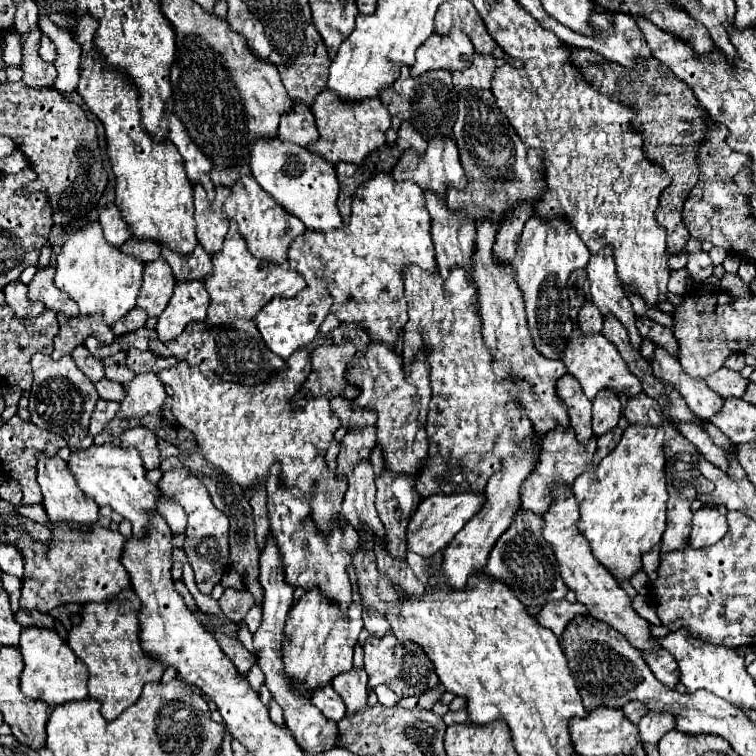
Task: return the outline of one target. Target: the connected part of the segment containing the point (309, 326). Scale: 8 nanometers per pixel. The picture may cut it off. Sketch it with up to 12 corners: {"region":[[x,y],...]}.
{"region":[[327,291],[273,297],[255,317],[267,347],[289,359],[331,313]]}

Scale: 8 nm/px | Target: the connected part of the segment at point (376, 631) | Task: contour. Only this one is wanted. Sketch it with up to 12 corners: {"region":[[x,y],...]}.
{"region":[[363,611],[369,635],[381,637],[391,627],[387,619],[375,611]]}

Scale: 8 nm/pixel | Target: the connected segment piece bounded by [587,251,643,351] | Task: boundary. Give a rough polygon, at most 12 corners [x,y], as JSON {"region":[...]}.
{"region":[[609,251],[591,257],[587,275],[601,315],[613,313],[639,351],[643,339]]}

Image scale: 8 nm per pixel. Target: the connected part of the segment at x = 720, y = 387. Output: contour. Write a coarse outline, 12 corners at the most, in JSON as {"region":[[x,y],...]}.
{"region":[[719,369],[705,379],[727,397],[743,397],[749,381],[737,371]]}

